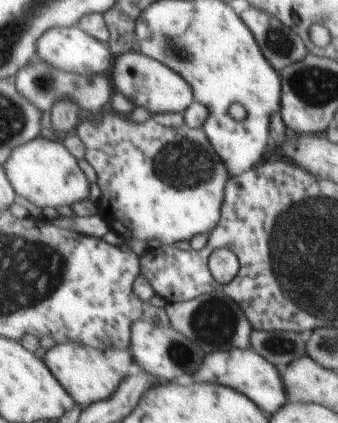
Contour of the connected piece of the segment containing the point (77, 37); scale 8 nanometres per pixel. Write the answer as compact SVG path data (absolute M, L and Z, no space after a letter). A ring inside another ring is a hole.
M75 25L69 27L55 27L47 30L38 38L38 44L35 49L35 58L39 62L51 64L53 68L61 68L65 72L73 72L83 75L87 78L96 74L103 74L111 64L111 53L98 40L85 34Z

